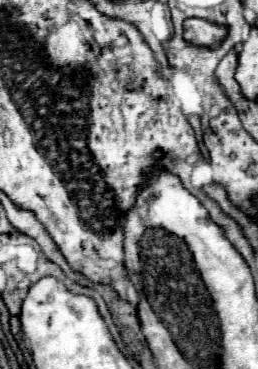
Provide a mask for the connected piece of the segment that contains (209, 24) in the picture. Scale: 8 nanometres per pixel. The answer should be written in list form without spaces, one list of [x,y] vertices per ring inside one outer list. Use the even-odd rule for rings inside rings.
[[[189,17],[183,21],[183,39],[195,47],[217,49],[227,35],[225,25],[217,25],[213,21],[201,17]]]

